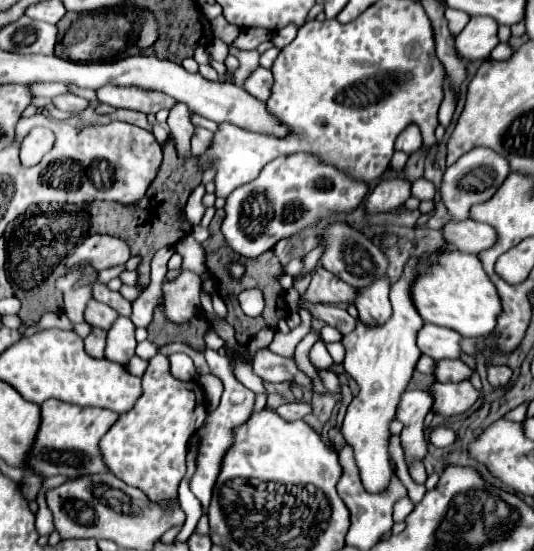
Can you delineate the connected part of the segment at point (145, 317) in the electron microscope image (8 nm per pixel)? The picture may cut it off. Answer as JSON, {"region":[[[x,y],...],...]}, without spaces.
{"region":[[[147,290],[133,302],[133,314],[131,320],[135,326],[147,326],[153,320],[153,314],[157,306],[161,306],[165,302],[163,290]]]}

